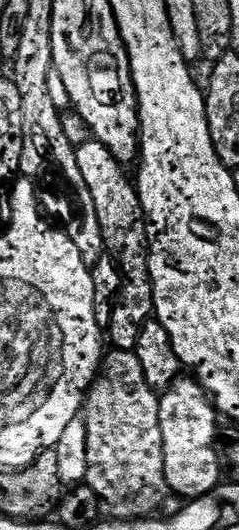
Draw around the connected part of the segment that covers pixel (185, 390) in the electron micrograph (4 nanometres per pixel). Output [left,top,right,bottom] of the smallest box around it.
[159,377,221,501]

